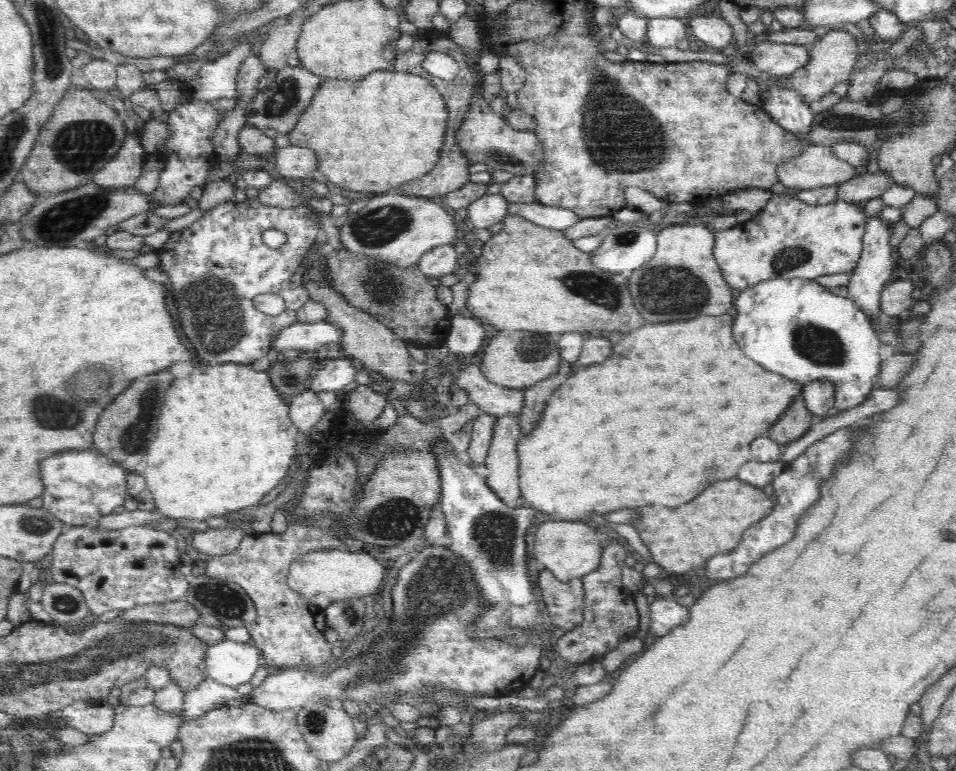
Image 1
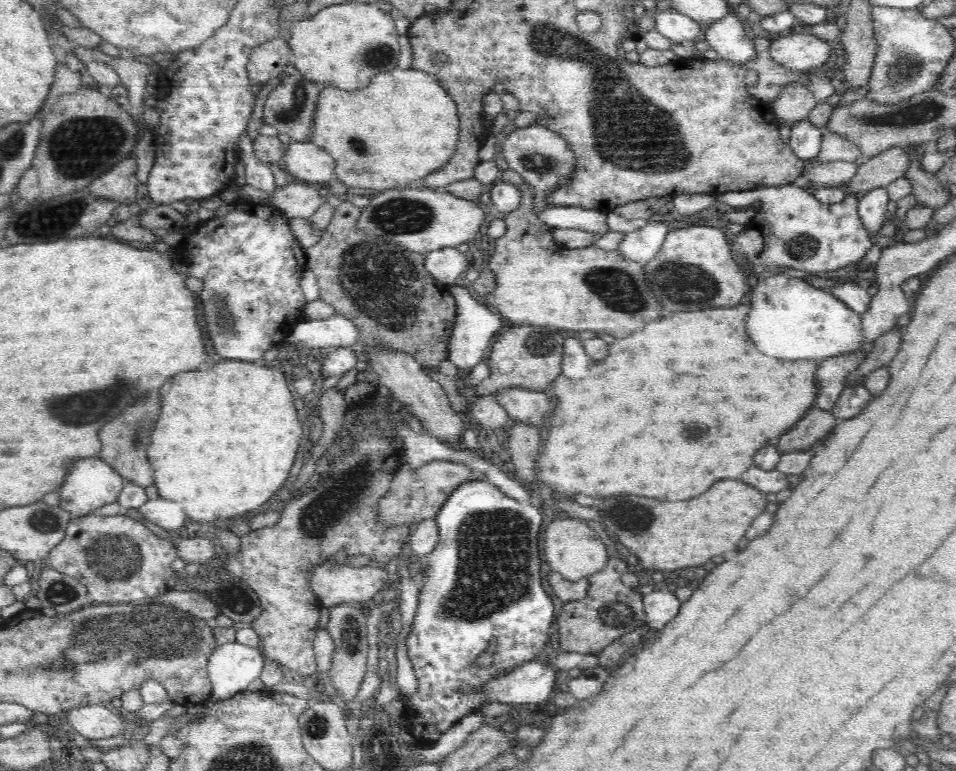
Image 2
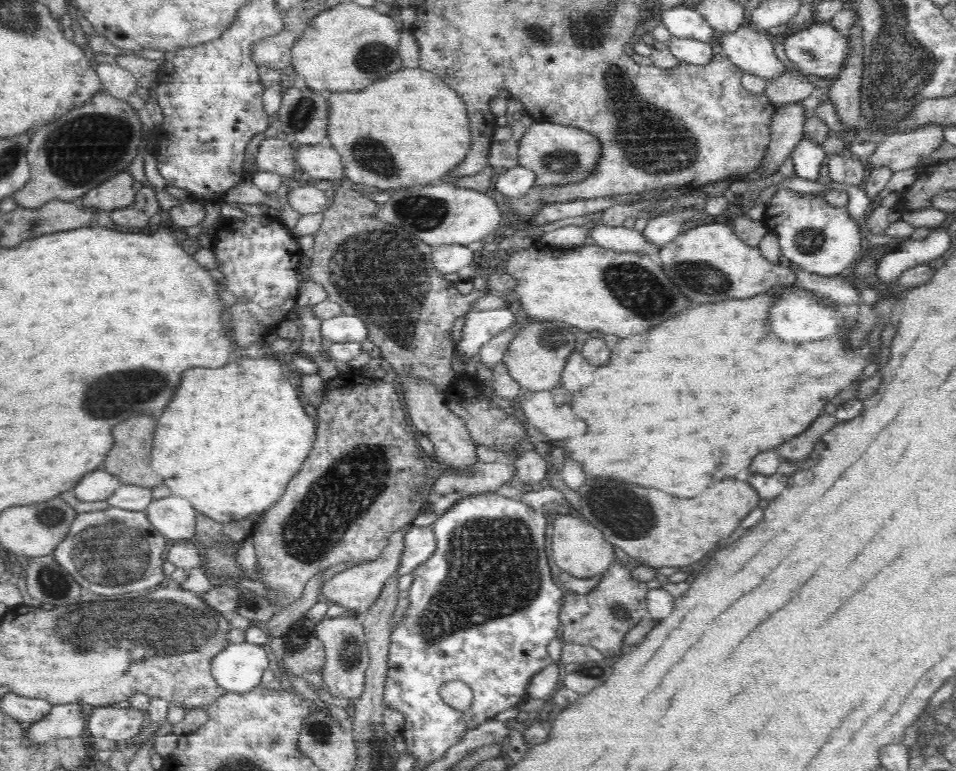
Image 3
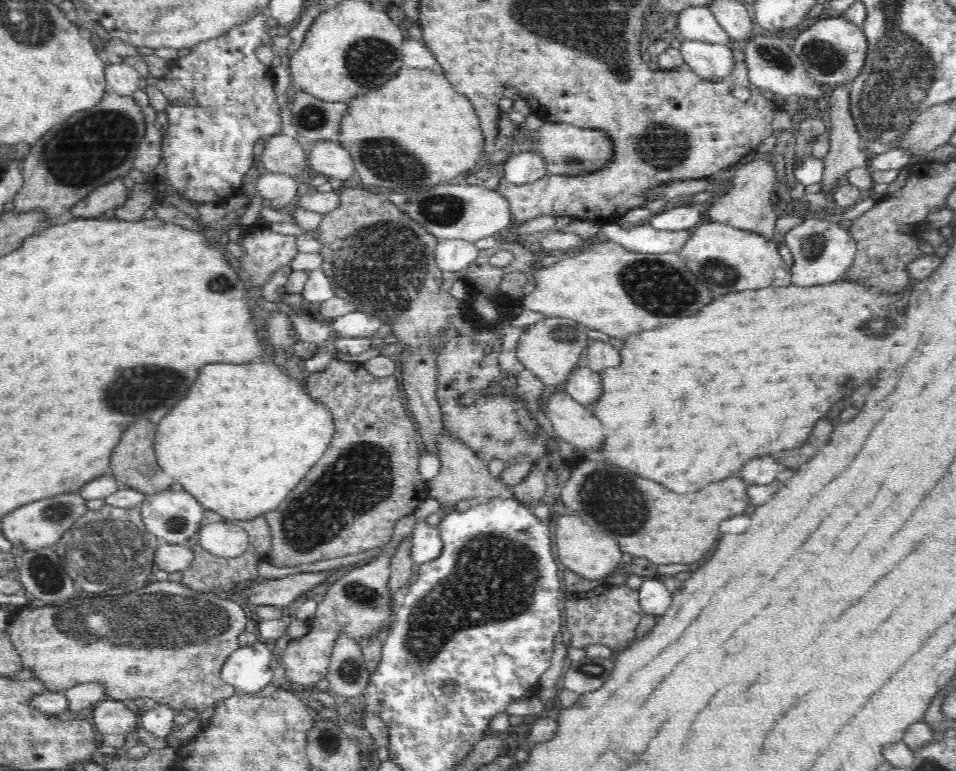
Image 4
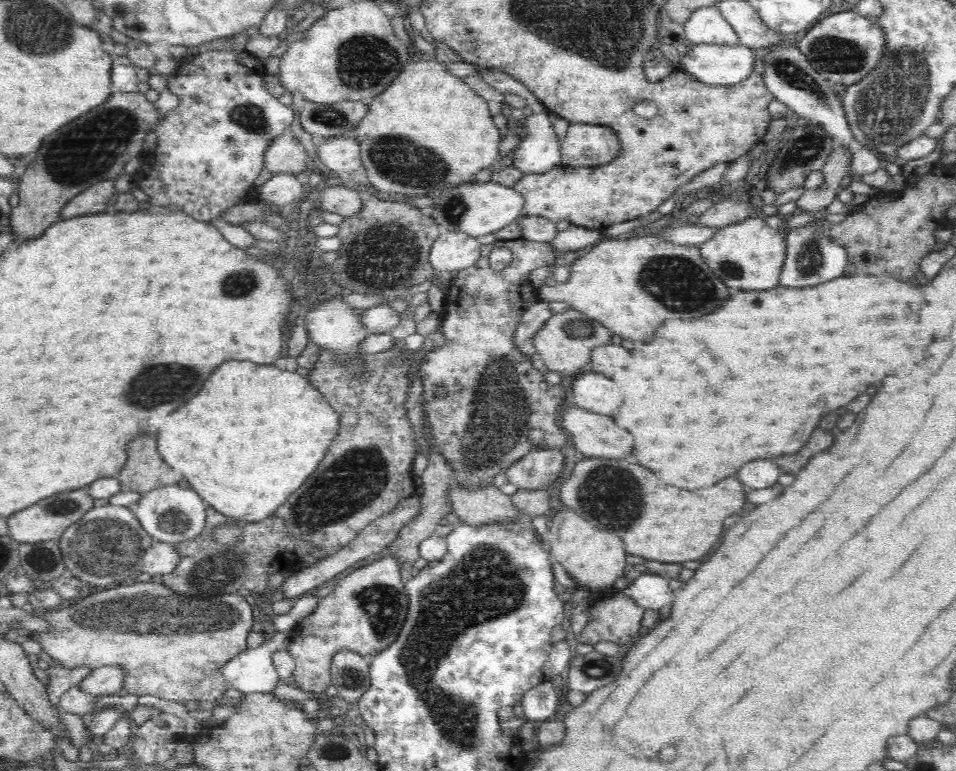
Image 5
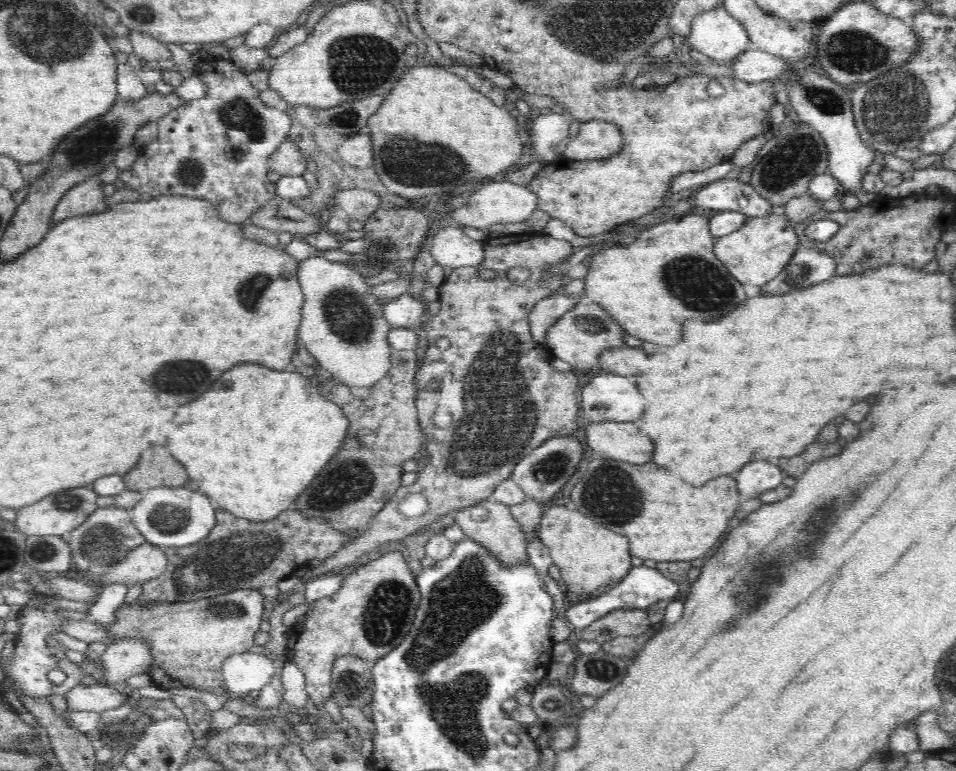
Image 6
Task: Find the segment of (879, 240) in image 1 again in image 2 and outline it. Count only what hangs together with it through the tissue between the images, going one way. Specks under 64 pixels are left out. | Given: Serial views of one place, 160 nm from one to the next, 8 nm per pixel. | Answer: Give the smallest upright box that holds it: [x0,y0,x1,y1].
[860,187,889,237]

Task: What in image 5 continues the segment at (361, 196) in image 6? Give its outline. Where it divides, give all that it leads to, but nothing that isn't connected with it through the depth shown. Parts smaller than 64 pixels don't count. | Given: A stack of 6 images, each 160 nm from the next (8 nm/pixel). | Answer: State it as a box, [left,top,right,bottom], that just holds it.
[316,184,363,217]

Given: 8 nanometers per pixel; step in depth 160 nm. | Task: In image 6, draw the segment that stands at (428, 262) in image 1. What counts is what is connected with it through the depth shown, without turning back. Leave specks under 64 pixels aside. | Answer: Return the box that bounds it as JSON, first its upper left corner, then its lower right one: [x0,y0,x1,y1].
[430,227,483,269]

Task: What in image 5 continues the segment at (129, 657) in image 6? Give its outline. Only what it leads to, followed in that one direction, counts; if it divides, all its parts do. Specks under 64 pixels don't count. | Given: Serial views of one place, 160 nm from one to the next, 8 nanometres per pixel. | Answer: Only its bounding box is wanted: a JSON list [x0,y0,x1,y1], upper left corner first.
[77,666,125,696]

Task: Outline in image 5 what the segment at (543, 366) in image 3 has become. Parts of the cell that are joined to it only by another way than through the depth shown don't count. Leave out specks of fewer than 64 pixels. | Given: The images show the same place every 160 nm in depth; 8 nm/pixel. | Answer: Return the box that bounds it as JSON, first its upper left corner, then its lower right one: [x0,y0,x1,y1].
[532,308,613,378]

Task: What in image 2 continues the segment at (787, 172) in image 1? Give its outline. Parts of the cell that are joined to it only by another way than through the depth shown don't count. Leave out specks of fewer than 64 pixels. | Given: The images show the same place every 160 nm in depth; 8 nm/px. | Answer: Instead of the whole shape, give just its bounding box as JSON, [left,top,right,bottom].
[801,157,859,187]

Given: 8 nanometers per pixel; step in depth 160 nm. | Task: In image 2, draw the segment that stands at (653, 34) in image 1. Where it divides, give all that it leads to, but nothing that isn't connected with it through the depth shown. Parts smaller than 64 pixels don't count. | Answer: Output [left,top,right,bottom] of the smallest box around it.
[655,9,702,42]

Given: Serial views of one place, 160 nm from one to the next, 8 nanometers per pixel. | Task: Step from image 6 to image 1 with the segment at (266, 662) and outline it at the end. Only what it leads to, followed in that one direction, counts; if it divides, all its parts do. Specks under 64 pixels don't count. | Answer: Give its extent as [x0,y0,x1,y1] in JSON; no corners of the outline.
[205,640,262,688]

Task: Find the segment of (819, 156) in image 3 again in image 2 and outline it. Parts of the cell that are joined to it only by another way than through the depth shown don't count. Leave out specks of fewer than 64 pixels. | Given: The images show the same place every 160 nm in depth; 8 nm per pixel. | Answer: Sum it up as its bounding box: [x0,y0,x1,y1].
[789,119,824,161]

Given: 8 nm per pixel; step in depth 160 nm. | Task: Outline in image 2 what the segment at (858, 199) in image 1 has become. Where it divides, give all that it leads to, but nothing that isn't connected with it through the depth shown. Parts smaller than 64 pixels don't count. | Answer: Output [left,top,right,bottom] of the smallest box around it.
[846,145,914,196]

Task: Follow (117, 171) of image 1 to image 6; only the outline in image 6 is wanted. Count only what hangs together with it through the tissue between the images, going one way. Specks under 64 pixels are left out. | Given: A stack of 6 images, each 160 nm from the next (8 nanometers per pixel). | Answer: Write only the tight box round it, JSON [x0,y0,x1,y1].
[51,178,108,226]

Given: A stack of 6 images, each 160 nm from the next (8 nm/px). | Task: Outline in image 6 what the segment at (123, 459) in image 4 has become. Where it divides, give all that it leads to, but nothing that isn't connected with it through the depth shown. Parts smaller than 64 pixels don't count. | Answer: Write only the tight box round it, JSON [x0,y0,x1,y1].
[123,448,190,492]

